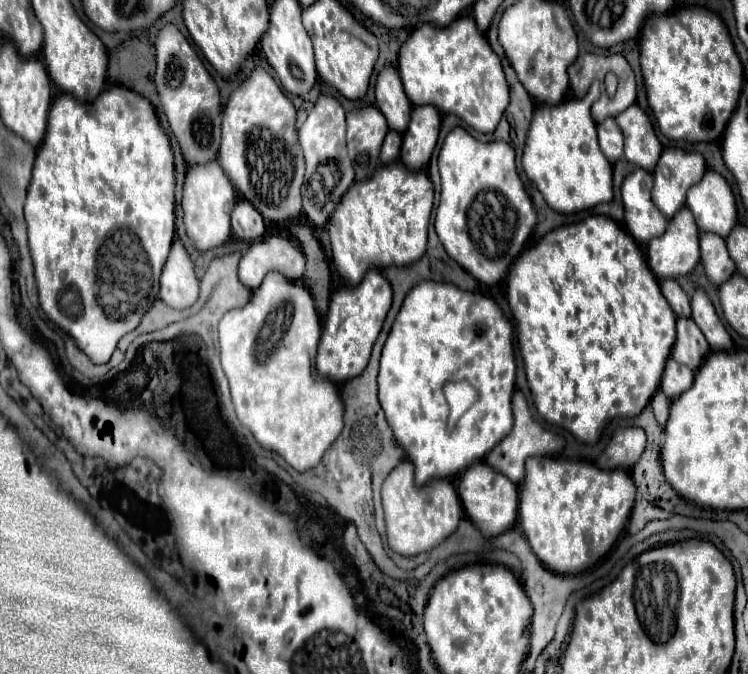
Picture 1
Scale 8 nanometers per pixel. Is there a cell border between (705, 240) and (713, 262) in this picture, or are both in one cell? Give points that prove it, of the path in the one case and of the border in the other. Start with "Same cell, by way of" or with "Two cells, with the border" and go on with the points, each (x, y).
Same cell, by way of (714, 253), (712, 261)

